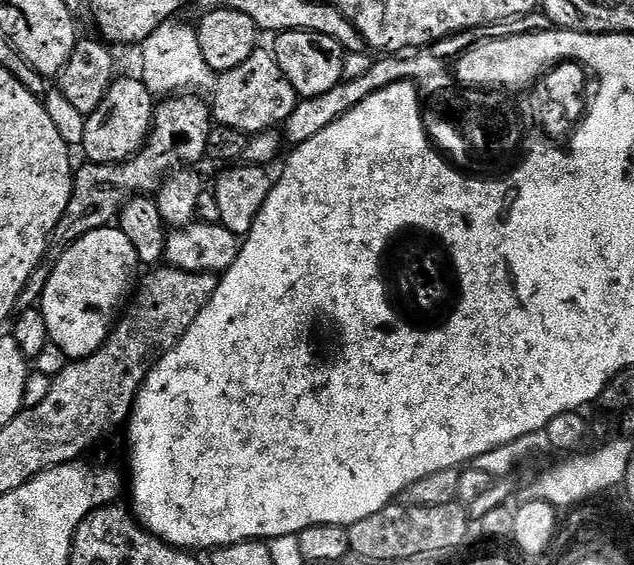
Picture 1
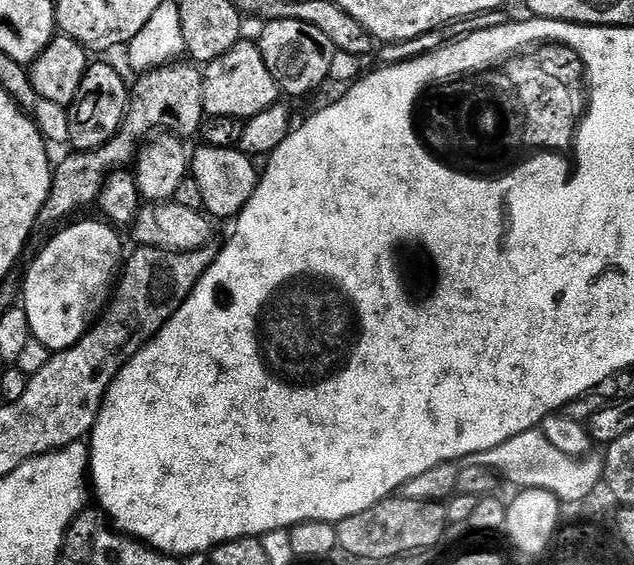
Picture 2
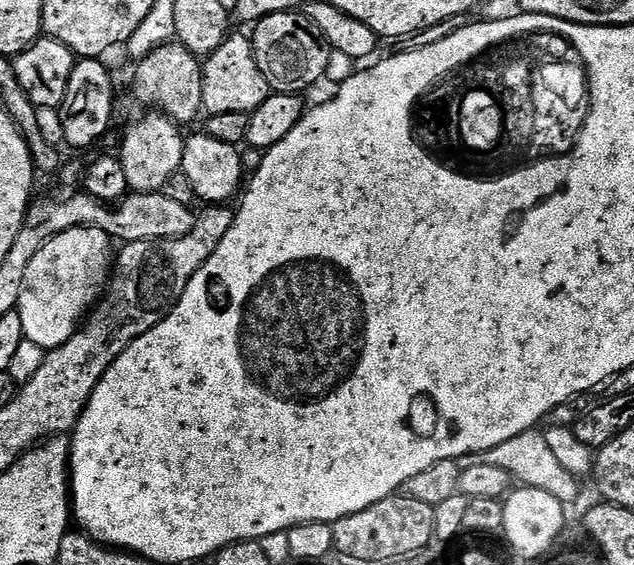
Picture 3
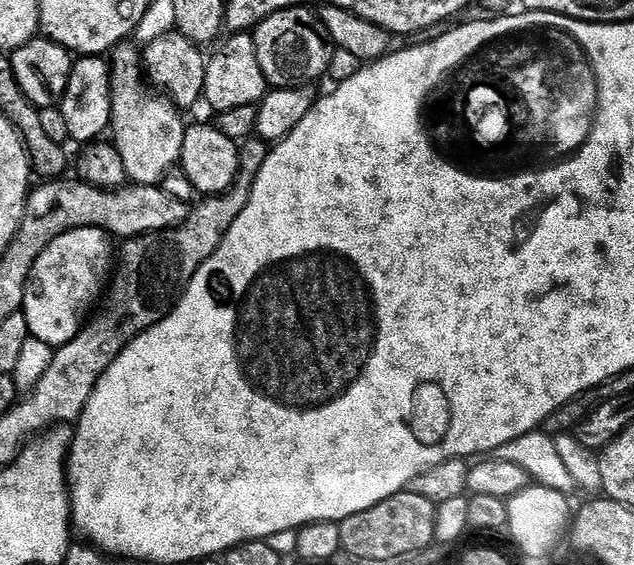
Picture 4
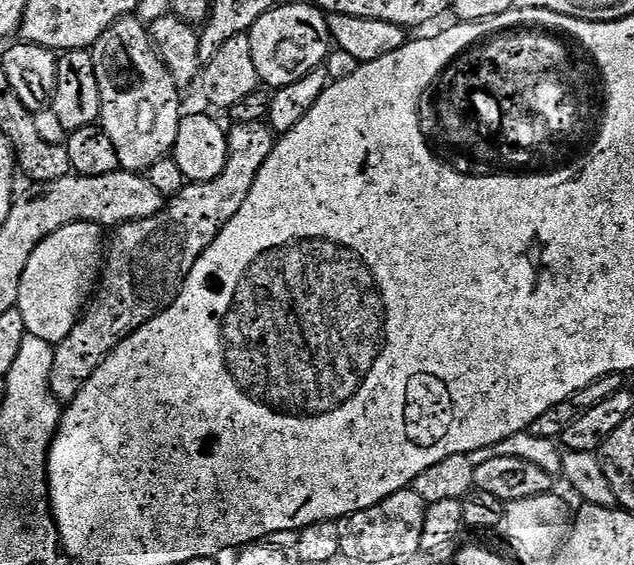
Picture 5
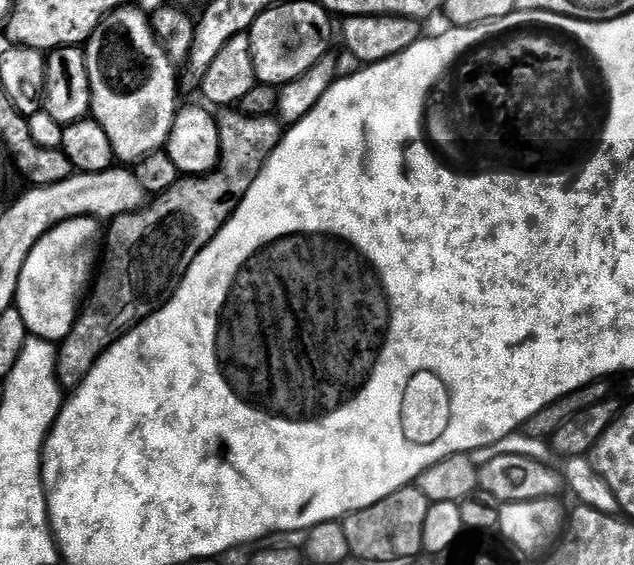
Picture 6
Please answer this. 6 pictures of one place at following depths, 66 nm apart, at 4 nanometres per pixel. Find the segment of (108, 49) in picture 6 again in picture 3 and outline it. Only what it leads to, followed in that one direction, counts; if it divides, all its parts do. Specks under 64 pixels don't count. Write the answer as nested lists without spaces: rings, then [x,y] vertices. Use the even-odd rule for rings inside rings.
[[[152,110],[132,124],[124,132],[124,145],[118,149],[122,170],[126,170],[126,180],[132,192],[159,192],[167,189],[168,183],[182,169],[182,154],[186,139],[181,125],[171,117]]]

